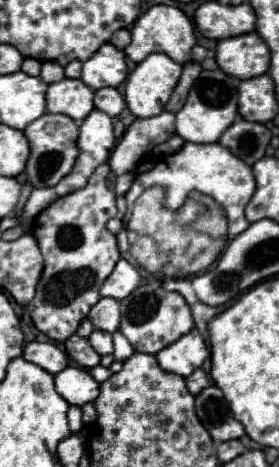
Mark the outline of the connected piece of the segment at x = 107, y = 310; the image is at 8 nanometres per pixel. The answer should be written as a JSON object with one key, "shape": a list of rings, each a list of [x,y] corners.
{"shape":[[[101,297],[97,301],[97,305],[91,307],[89,319],[95,329],[109,331],[109,333],[117,331],[117,327],[119,327],[119,301],[113,297]]]}

